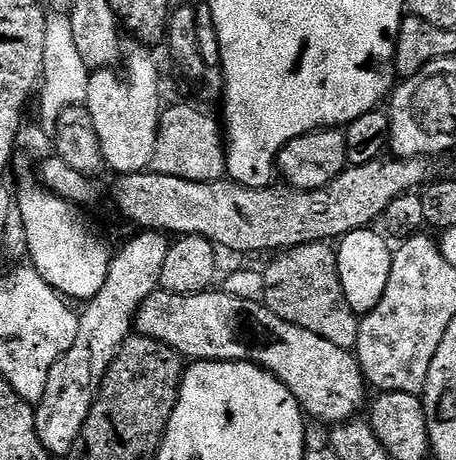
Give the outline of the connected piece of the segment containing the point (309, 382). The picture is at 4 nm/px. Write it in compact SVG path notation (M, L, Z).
M166 291L151 293L149 299L140 307L135 315L134 332L140 337L157 339L169 347L173 347L184 359L197 361L248 361L260 365L269 371L297 399L308 418L316 417L319 421L330 423L346 423L358 418L367 401L369 386L363 376L363 368L359 366L359 358L350 349L336 347L329 339L321 339L321 335L313 335L305 327L297 327L269 311L262 301L237 299L237 295L229 295L222 291L208 291L193 295L177 295Z

